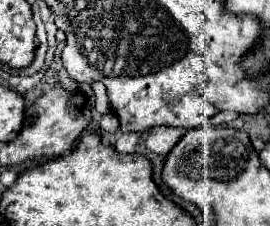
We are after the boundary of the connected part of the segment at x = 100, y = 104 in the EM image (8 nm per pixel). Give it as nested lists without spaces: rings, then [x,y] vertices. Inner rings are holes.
[[[94,80],[94,82],[90,82],[90,88],[92,88],[92,92],[94,92],[96,111],[103,115],[110,112],[110,103],[108,96],[106,96],[104,84],[98,82],[98,80]]]

